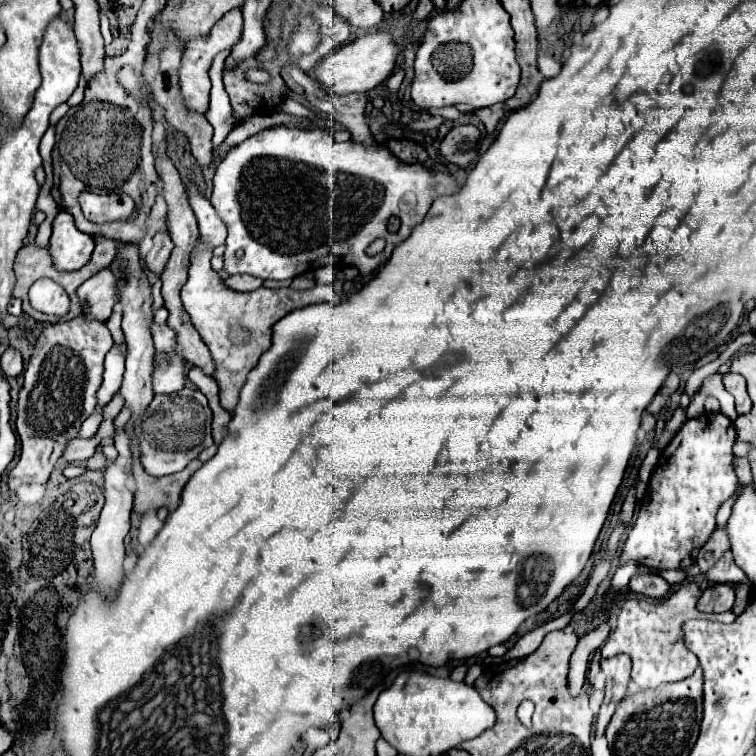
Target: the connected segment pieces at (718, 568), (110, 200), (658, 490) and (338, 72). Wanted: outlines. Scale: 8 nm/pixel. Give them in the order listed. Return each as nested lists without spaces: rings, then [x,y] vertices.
[[[727,551],[707,573],[705,573],[705,577],[711,581],[711,583],[731,583],[731,585],[735,585],[735,583],[751,583],[749,579],[747,579],[747,575],[735,565],[735,561],[733,561],[733,557],[731,557],[731,551]]]
[[[83,191],[79,195],[79,203],[83,209],[85,219],[93,223],[111,223],[111,221],[125,221],[133,213],[133,199],[125,193],[105,193],[97,195],[91,191]]]
[[[703,413],[701,417],[687,419],[683,427],[675,433],[671,443],[661,451],[659,463],[651,473],[647,483],[647,491],[639,503],[637,521],[633,523],[627,541],[623,545],[621,563],[637,561],[651,569],[687,569],[697,561],[697,553],[701,545],[715,531],[715,515],[717,509],[735,493],[737,477],[731,467],[733,459],[733,443],[735,443],[735,427],[731,419],[721,413]]]
[[[377,29],[369,35],[353,39],[349,45],[343,45],[341,49],[329,53],[317,67],[315,67],[315,77],[321,81],[321,85],[335,95],[345,95],[345,93],[365,93],[381,85],[391,73],[399,57],[397,49],[397,39],[385,31]]]

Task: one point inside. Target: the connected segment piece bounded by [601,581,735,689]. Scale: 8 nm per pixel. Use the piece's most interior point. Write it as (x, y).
(650, 631)

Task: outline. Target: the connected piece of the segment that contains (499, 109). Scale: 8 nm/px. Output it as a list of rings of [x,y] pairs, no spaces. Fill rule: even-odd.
[[[503,103],[493,105],[493,107],[483,107],[483,109],[473,109],[473,107],[467,107],[467,105],[459,105],[457,109],[459,111],[475,111],[479,115],[479,119],[483,121],[487,133],[493,133],[497,123],[505,117],[505,105]]]

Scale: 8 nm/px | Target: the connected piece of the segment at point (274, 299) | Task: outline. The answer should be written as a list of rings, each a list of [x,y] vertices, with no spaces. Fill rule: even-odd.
[[[199,237],[191,253],[189,279],[181,289],[181,299],[185,311],[191,317],[193,327],[199,331],[203,343],[209,347],[211,357],[215,361],[217,367],[215,381],[219,383],[221,389],[219,393],[221,407],[233,413],[247,373],[257,365],[261,353],[265,353],[271,347],[271,327],[281,317],[285,317],[295,309],[323,301],[339,303],[339,297],[333,291],[333,285],[315,285],[313,289],[305,289],[305,291],[295,291],[291,287],[283,287],[283,289],[261,287],[251,293],[237,293],[227,289],[219,273],[213,271],[211,257],[213,257],[213,247]]]

